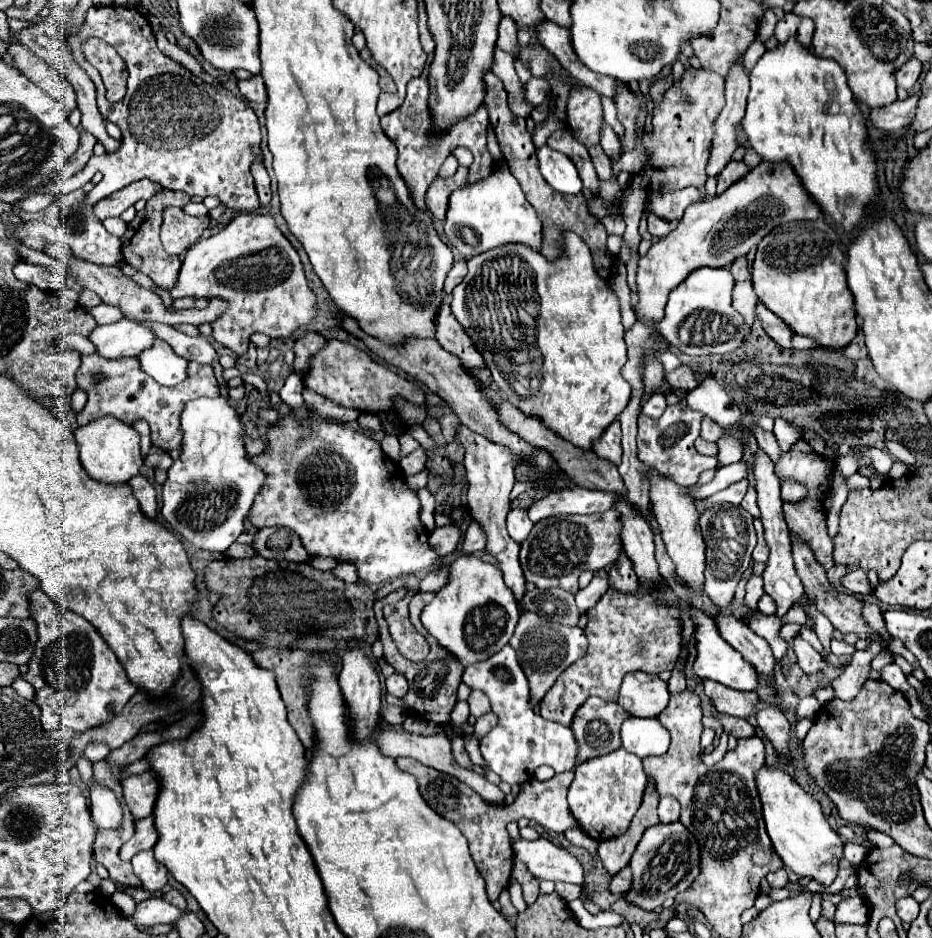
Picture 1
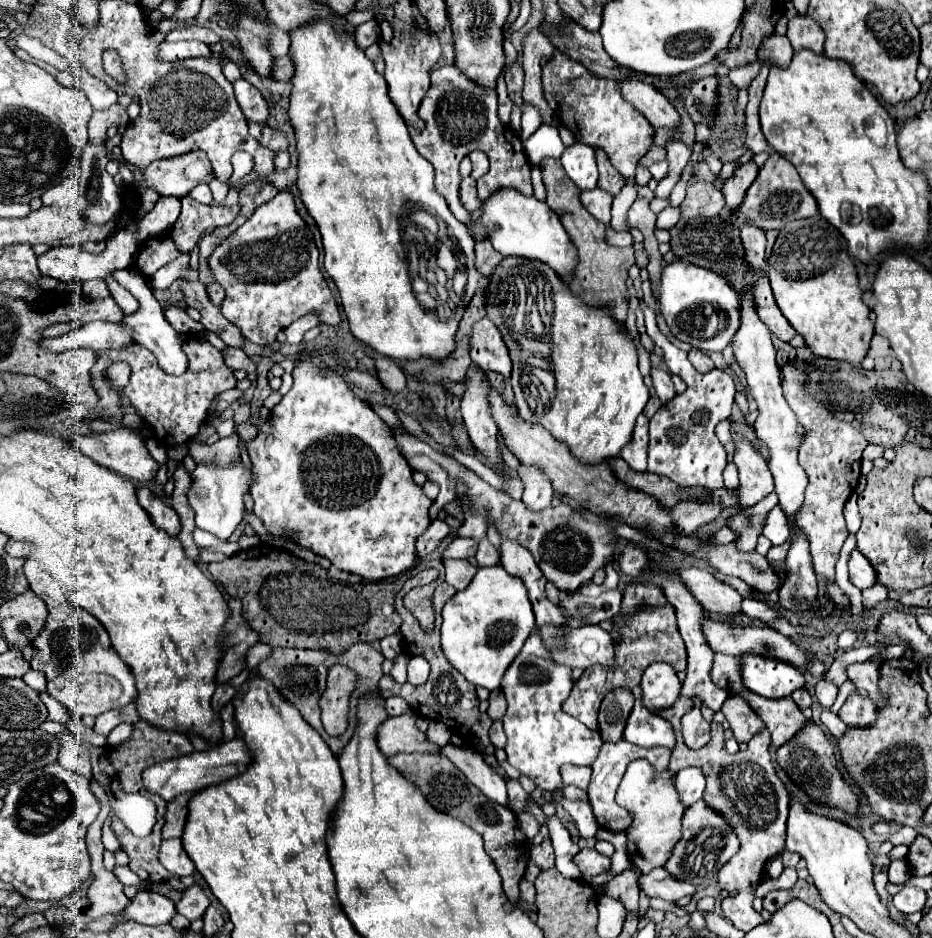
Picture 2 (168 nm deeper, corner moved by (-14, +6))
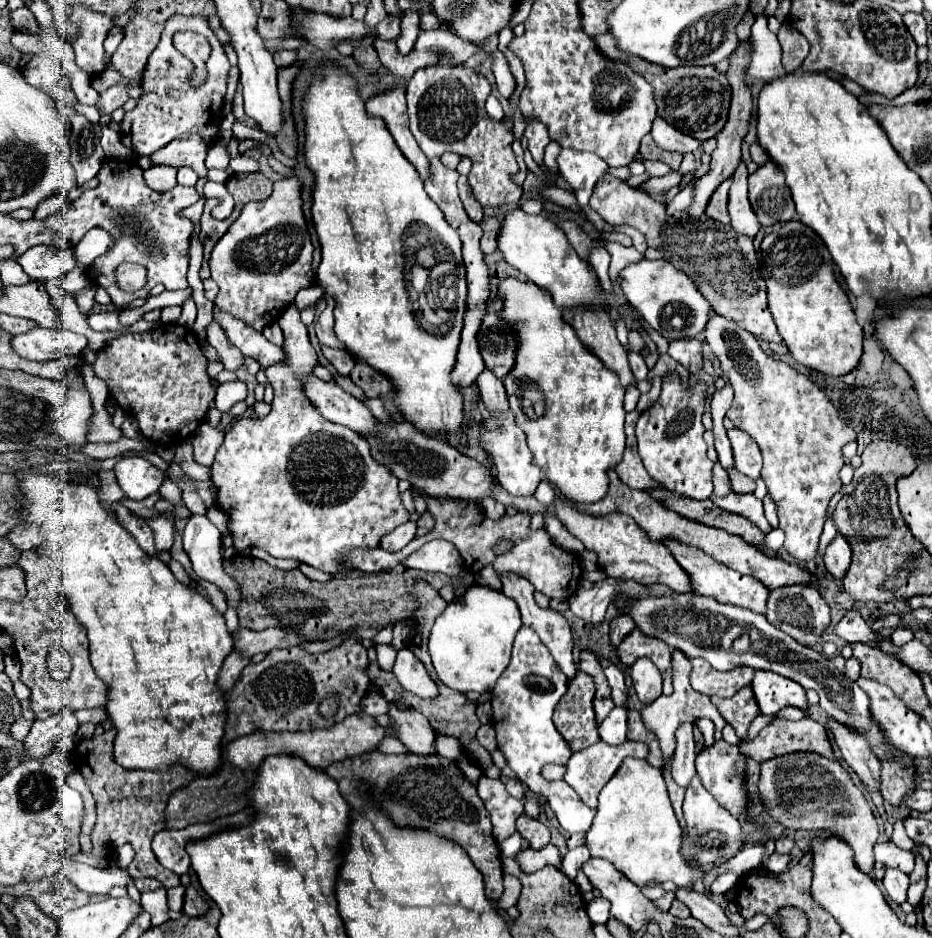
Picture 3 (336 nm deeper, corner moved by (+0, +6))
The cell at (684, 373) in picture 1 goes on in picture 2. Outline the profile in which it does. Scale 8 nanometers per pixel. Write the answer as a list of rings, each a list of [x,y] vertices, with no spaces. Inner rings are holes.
[[[692,349],[688,353],[688,359],[694,365],[694,369],[700,371],[700,373],[706,373],[706,371],[710,371],[714,367],[714,361],[704,351],[700,351],[700,349]]]

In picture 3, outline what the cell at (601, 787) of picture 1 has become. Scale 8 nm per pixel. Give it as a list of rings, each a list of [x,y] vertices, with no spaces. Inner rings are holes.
[[[598,741],[598,743],[586,747],[586,749],[578,751],[578,753],[572,753],[570,761],[566,761],[566,765],[564,765],[566,773],[564,773],[562,779],[582,797],[582,801],[584,801],[588,807],[596,809],[600,789],[602,789],[602,787],[608,783],[608,779],[618,771],[618,767],[622,765],[622,761],[624,761],[626,757],[644,759],[646,755],[648,755],[648,747],[642,745],[642,743],[636,743],[636,741],[624,741],[624,743],[620,743],[620,745],[608,745],[608,743],[604,743],[604,741]]]

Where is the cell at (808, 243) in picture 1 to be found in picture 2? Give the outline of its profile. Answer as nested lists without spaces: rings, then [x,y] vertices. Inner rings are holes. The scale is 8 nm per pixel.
[[[822,215],[790,221],[780,229],[768,259],[768,277],[778,307],[790,325],[806,339],[814,355],[860,365],[874,335],[870,309],[862,301],[858,271],[848,255],[844,235]]]

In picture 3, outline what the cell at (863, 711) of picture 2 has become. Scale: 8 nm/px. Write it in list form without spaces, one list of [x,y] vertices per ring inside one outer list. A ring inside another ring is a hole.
[[[830,719],[830,731],[836,745],[842,751],[846,763],[856,771],[866,791],[880,793],[880,761],[870,753],[870,745],[864,733],[858,733],[834,719]]]

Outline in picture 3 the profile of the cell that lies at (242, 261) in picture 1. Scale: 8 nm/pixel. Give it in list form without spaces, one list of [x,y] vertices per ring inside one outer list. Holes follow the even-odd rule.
[[[298,179],[276,181],[274,191],[266,201],[246,203],[242,207],[240,217],[212,249],[210,271],[220,287],[216,305],[248,325],[254,325],[256,331],[278,321],[280,309],[294,301],[300,289],[314,283],[314,245],[302,203],[302,183]]]

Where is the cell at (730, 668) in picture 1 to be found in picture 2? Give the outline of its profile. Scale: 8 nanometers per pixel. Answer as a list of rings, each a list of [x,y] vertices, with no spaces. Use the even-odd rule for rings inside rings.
[[[750,653],[738,655],[738,661],[744,687],[762,697],[786,697],[792,695],[794,689],[804,687],[804,675],[784,661],[772,661],[770,657]]]

